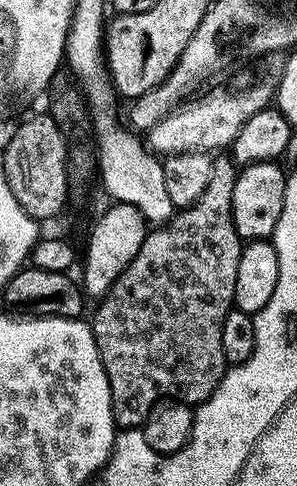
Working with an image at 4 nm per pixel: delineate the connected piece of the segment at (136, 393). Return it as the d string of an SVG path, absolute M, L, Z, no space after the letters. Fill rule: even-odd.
M224 157L215 160L216 168L214 169L213 181L208 185L208 189L206 189L201 199L197 203L185 206L175 216L177 219L169 227L164 227L161 231L153 230L149 234L148 240L142 245L142 249L138 249L138 257L134 257L132 264L124 270L122 277L118 277L118 281L110 288L108 294L104 296L102 302L97 306L101 307L96 311L96 320L91 320L90 326L92 332L96 334L96 344L98 345L98 353L102 357L102 365L106 369L106 377L110 377L110 393L112 394L117 428L143 428L145 421L150 417L150 413L154 408L165 401L186 403L193 409L199 407L201 403L210 401L210 397L214 397L218 385L222 385L224 376L230 370L226 361L226 353L222 353L222 328L226 325L226 317L234 310L239 265L242 262L246 243L245 240L238 237L238 231L234 225L234 185L236 184L238 167L231 158L221 158Z

